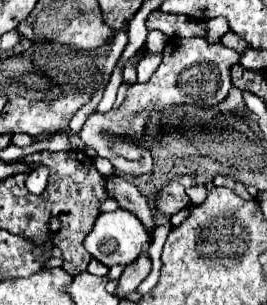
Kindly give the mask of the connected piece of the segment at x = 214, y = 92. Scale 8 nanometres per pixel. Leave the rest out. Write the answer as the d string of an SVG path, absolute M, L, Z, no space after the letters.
M172 38L168 40L164 48L164 60L158 66L158 70L152 74L152 78L144 84L134 84L128 90L126 100L122 102L118 110L110 110L106 114L92 114L86 120L86 124L80 128L78 138L82 138L86 146L92 146L98 152L98 156L108 158L116 170L124 174L132 174L132 176L148 174L152 170L150 152L144 152L140 160L126 160L118 156L116 152L112 152L104 134L122 136L122 138L138 142L142 138L144 124L150 112L156 112L174 104L196 104L202 108L216 106L218 102L226 98L228 90L232 88L232 82L230 82L232 64L238 64L238 52L222 44L210 44L204 38Z

